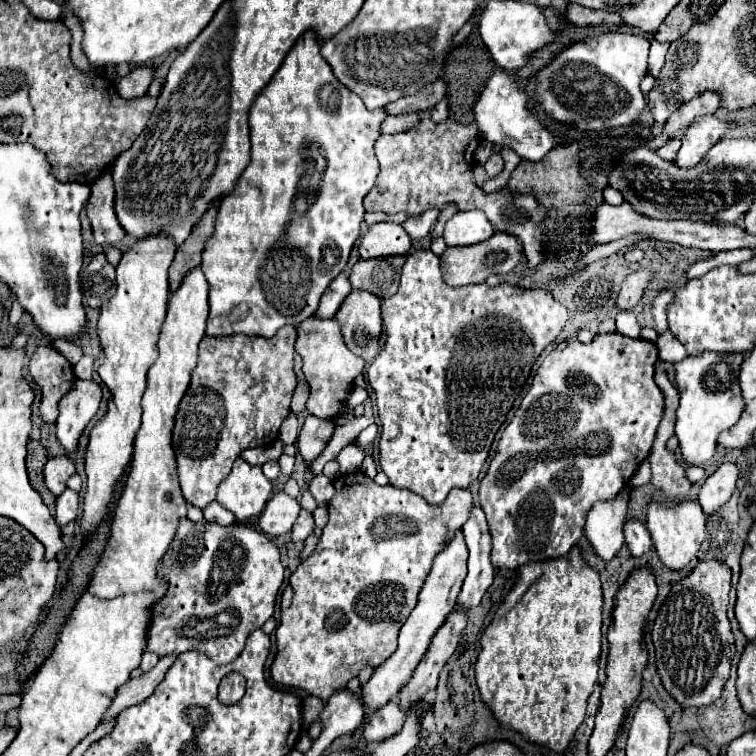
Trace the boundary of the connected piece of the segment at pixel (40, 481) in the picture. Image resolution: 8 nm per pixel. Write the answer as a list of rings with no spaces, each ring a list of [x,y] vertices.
[[[28,442],[28,456],[26,456],[26,466],[28,466],[28,476],[30,476],[30,484],[36,492],[42,494],[42,500],[52,506],[54,504],[54,496],[52,492],[46,490],[44,486],[44,464],[46,464],[48,456],[46,456],[46,450],[42,448],[40,442]]]

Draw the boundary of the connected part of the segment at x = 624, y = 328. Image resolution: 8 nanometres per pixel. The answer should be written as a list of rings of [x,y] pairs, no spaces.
[[[620,312],[616,316],[616,330],[620,334],[632,336],[632,338],[640,336],[640,324],[638,324],[638,320],[636,320],[636,316],[632,312]]]

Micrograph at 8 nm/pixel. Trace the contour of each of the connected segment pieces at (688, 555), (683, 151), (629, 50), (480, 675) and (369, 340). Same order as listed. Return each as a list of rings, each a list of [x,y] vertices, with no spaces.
[[[682,502],[676,506],[658,506],[658,504],[650,504],[648,506],[648,522],[646,528],[652,536],[654,548],[660,556],[660,562],[668,568],[668,570],[684,570],[692,558],[696,558],[700,544],[704,540],[704,532],[706,532],[706,518],[704,512],[700,508],[698,502]]]
[[[716,116],[698,118],[692,126],[688,126],[688,130],[682,132],[682,148],[678,152],[676,166],[684,170],[690,170],[692,166],[696,166],[704,158],[704,154],[732,128],[734,124],[722,122]]]
[[[604,32],[588,36],[580,42],[572,42],[570,46],[562,48],[562,52],[558,52],[558,56],[536,74],[536,102],[556,122],[574,126],[580,132],[626,128],[638,120],[646,106],[638,84],[648,74],[648,50],[650,42],[646,38],[624,32]]]
[[[574,546],[568,556],[520,566],[520,578],[496,610],[496,616],[482,634],[482,652],[476,660],[476,684],[482,702],[490,708],[500,726],[520,732],[528,742],[564,752],[586,714],[586,700],[598,680],[598,656],[602,642],[602,588],[600,576],[592,570]]]
[[[352,290],[334,318],[340,322],[342,336],[350,352],[370,364],[380,350],[380,298],[364,290]]]

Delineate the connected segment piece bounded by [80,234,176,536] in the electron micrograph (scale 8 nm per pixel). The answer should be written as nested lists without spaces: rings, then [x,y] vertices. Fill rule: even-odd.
[[[150,234],[136,240],[134,246],[122,254],[120,264],[116,266],[116,294],[100,308],[98,336],[104,348],[104,362],[98,368],[98,374],[110,388],[112,400],[108,404],[108,414],[96,422],[96,426],[92,426],[86,450],[88,482],[84,494],[84,518],[80,524],[86,536],[90,536],[90,532],[94,532],[104,518],[114,484],[132,458],[134,436],[142,422],[140,400],[146,388],[146,372],[158,356],[156,340],[166,316],[170,292],[168,268],[172,264],[174,250],[174,238],[168,238],[168,234]]]

